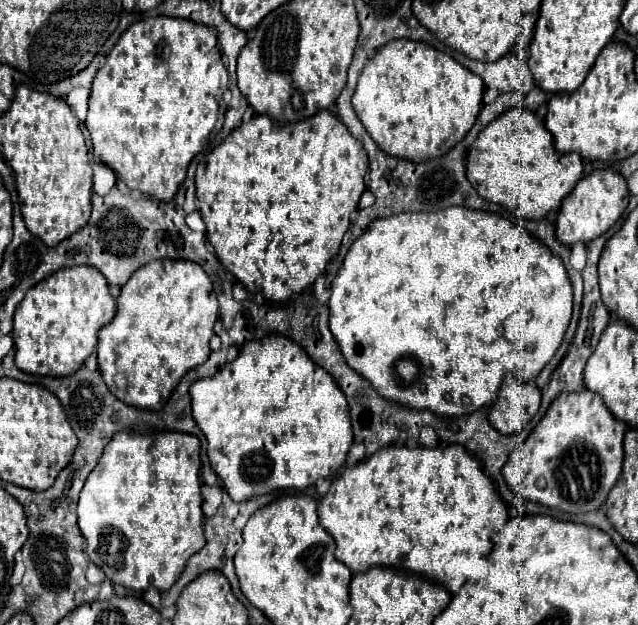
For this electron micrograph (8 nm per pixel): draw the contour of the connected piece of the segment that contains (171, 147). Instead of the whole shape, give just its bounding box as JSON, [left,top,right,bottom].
[85,16,229,202]

